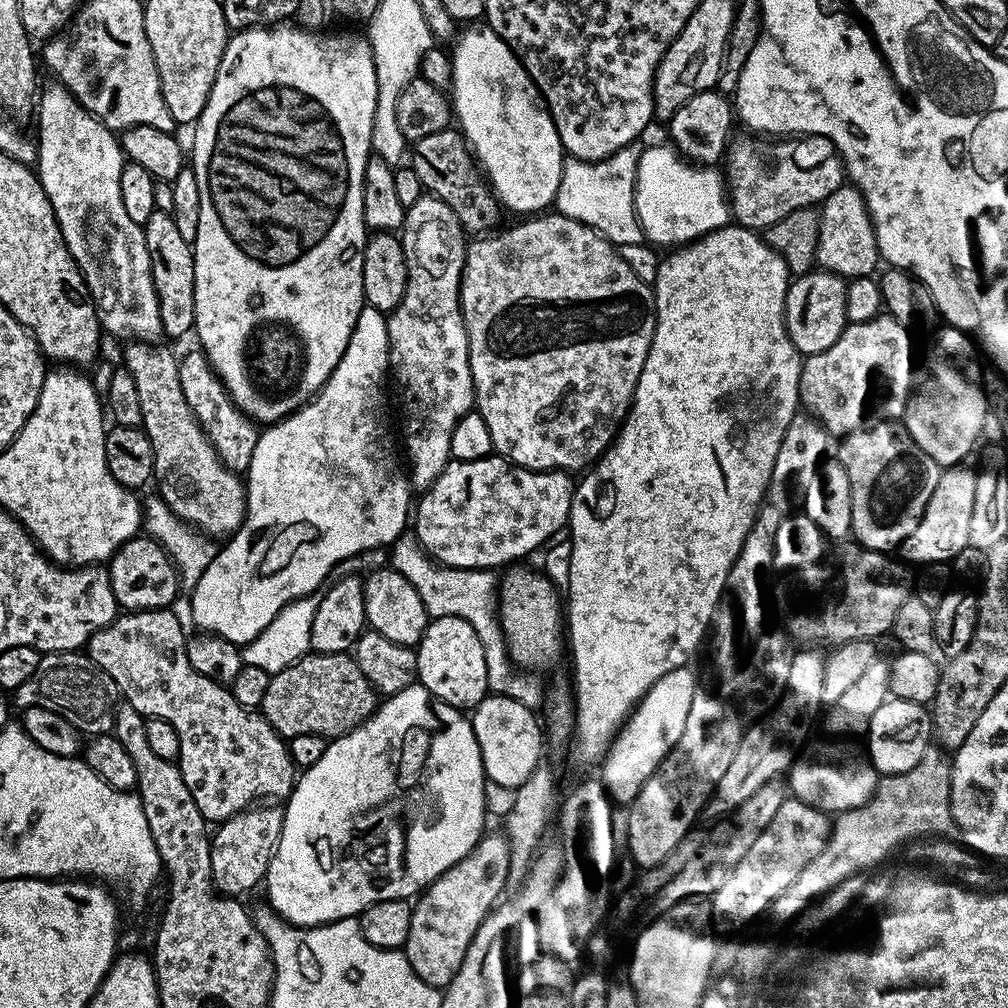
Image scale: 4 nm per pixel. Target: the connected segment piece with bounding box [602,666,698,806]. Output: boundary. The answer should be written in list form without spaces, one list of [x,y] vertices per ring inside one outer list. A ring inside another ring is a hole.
[[[691,667],[670,670],[670,674],[662,674],[654,686],[636,703],[624,725],[616,733],[608,752],[602,757],[604,776],[602,783],[608,795],[617,805],[627,806],[642,790],[646,778],[658,770],[658,766],[670,754],[670,750],[682,738],[682,730],[686,727],[686,714],[690,714],[690,702],[694,702],[694,694],[698,690],[696,676]]]

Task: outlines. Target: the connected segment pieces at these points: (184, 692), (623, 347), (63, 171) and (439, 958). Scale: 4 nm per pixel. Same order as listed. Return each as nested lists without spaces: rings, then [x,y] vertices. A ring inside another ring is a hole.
[[[167,607],[141,612],[128,610],[117,615],[115,620],[111,620],[105,628],[89,638],[86,645],[88,659],[116,683],[117,693],[123,703],[134,706],[134,710],[146,718],[162,718],[170,722],[174,730],[178,730],[178,763],[182,782],[186,782],[186,787],[190,789],[194,803],[198,805],[198,810],[202,810],[205,820],[223,822],[237,816],[245,808],[253,807],[257,802],[267,801],[264,800],[267,796],[291,796],[298,779],[298,769],[292,763],[285,737],[278,735],[264,721],[259,711],[243,708],[234,698],[231,687],[198,674],[198,670],[190,666],[190,658],[186,658],[186,631],[172,611],[171,607]]]
[[[536,214],[531,218],[524,218],[521,224],[516,224],[513,228],[508,228],[505,232],[501,230],[493,231],[491,234],[481,235],[479,238],[467,245],[464,249],[464,269],[462,270],[462,278],[460,279],[460,309],[462,310],[462,318],[466,326],[466,338],[468,339],[468,353],[470,354],[470,374],[474,382],[474,390],[476,391],[475,411],[480,413],[482,422],[486,422],[486,426],[490,429],[490,442],[492,443],[495,455],[504,457],[511,464],[517,464],[523,468],[529,468],[532,472],[547,472],[549,470],[573,470],[572,468],[580,468],[584,470],[593,462],[600,459],[604,452],[616,438],[616,433],[620,431],[620,425],[624,422],[624,417],[628,414],[628,409],[632,407],[632,395],[638,386],[638,378],[642,374],[642,366],[646,362],[646,354],[650,350],[650,342],[654,338],[654,326],[656,325],[656,297],[653,289],[619,256],[617,249],[611,242],[604,239],[599,232],[595,232],[593,228],[587,228],[582,222],[571,220],[559,214]]]
[[[52,82],[45,92],[43,89],[39,93],[38,120],[39,116],[40,140],[38,139],[34,164],[46,198],[50,198],[50,206],[54,206],[62,238],[84,276],[101,329],[107,335],[109,332],[110,335],[117,336],[120,342],[159,341],[164,336],[162,314],[158,314],[158,294],[152,281],[144,229],[134,222],[134,218],[130,218],[130,214],[126,214],[126,206],[122,206],[122,170],[126,157],[120,149],[117,133],[97,116],[91,116],[76,101],[74,94],[70,94],[70,90],[66,90],[59,82]]]
[[[499,831],[490,832],[481,835],[466,858],[429,884],[412,909],[410,938],[406,938],[402,951],[414,974],[436,989],[447,988],[454,974],[458,974],[478,926],[496,907],[502,896],[500,891],[510,877],[508,838]]]

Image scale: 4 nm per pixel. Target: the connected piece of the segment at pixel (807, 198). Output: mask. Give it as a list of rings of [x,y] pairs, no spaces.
[[[756,134],[731,137],[726,149],[726,195],[730,201],[730,212],[735,223],[742,228],[763,230],[769,228],[778,218],[786,218],[786,214],[794,214],[794,210],[802,210],[823,204],[834,190],[838,190],[846,182],[846,169],[840,152],[834,142],[825,136],[802,136],[799,138],[761,138]]]

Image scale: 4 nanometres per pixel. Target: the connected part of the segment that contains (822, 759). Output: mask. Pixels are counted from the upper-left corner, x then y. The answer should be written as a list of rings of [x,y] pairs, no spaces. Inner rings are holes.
[[[816,744],[808,753],[806,752],[793,760],[791,768],[786,773],[787,787],[795,799],[814,806],[820,812],[839,814],[851,808],[862,806],[875,794],[878,773],[876,767],[872,765],[872,761],[868,759],[863,751],[851,752],[844,744]]]

